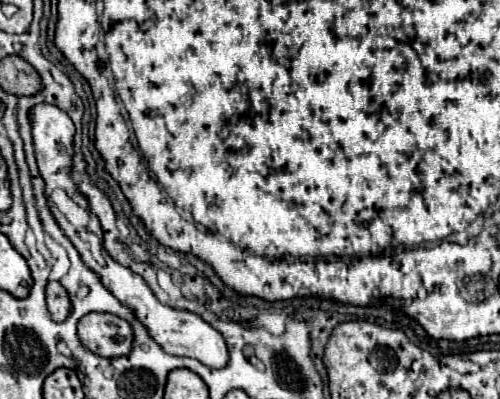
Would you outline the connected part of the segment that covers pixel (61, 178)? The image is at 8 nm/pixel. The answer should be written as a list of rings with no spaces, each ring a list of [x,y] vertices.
[[[40,104],[38,108],[34,108],[34,112],[30,112],[30,120],[32,120],[36,160],[38,160],[40,176],[46,182],[46,192],[50,194],[56,188],[64,188],[76,204],[88,208],[88,198],[84,194],[80,194],[80,190],[72,178],[72,156],[74,156],[74,134],[76,134],[74,122],[70,120],[70,116],[66,112],[62,112],[60,108],[54,108],[50,104]]]

